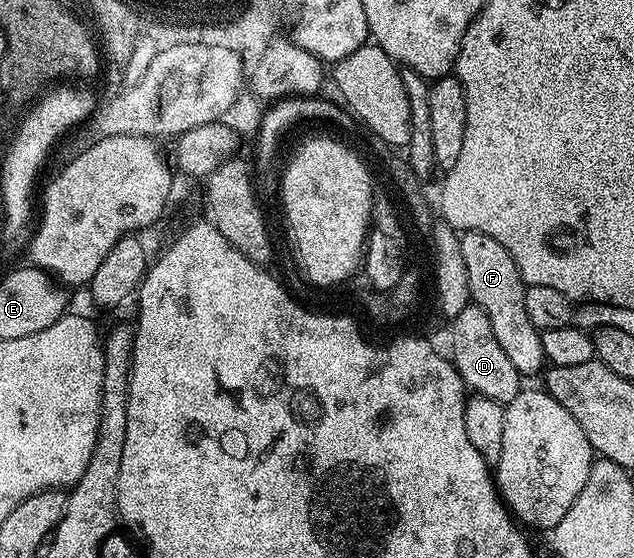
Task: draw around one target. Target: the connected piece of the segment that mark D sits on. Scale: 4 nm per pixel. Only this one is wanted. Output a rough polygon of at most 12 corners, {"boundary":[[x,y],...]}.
{"boundary":[[477,304],[451,317],[469,393],[507,405],[522,377]]}

